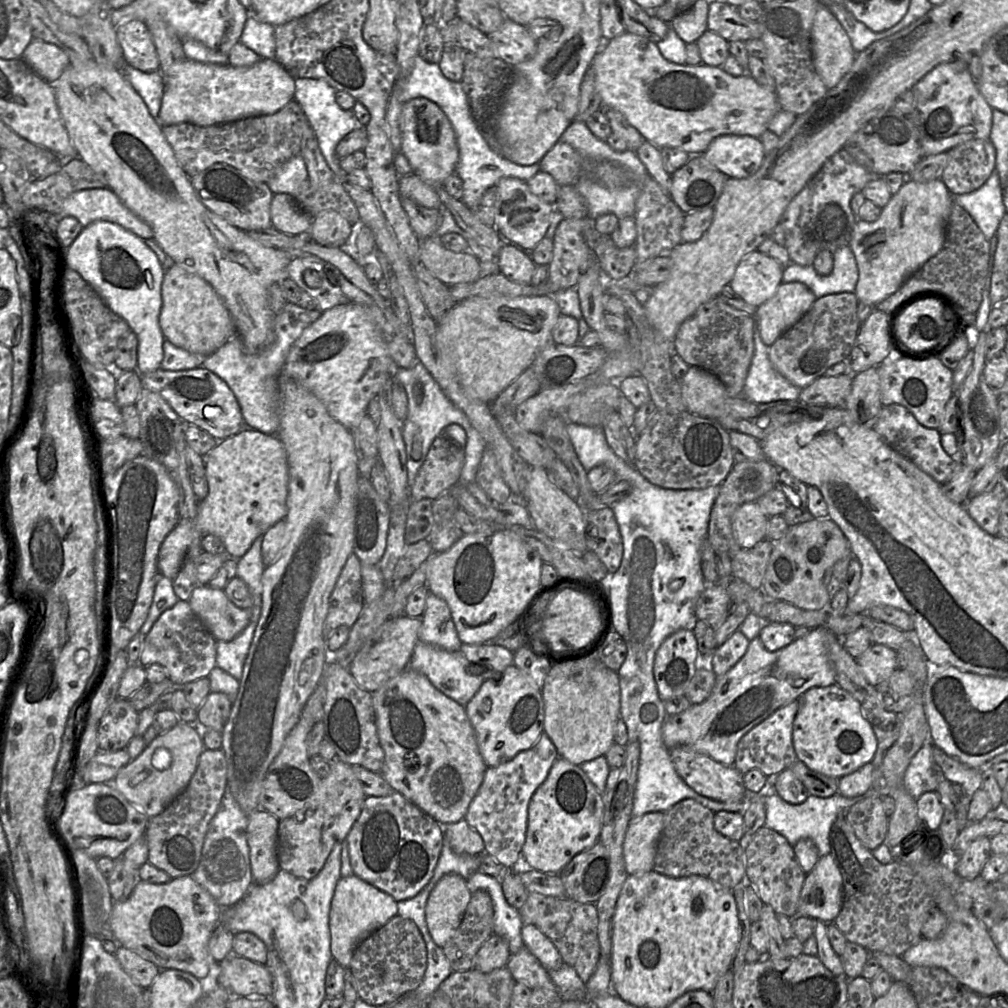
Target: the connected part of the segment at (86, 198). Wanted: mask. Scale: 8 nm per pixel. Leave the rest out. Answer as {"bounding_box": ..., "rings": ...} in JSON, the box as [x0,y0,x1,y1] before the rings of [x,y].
{"bounding_box":[51,188,153,240],"rings":[[[92,188],[74,192],[65,199],[61,213],[59,215],[51,216],[58,216],[59,221],[66,216],[74,217],[83,227],[91,224],[94,221],[108,221],[120,225],[142,240],[152,238],[153,236],[150,226],[133,214],[108,188]]]}

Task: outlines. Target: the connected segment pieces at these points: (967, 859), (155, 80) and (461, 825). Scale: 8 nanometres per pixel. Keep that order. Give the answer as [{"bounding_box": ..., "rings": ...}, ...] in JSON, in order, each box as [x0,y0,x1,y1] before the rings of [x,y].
[{"bounding_box":[955,838,991,880],"rings":[[[977,838],[964,851],[955,867],[955,871],[966,880],[976,879],[991,855],[991,838]]]},{"bounding_box":[123,64,164,120],"rings":[[[125,64],[123,74],[144,101],[150,115],[158,120],[164,92],[164,77],[161,71],[143,72]]]},{"bounding_box":[443,819,485,854],"rings":[[[464,819],[443,826],[443,835],[456,854],[485,854],[482,837]]]}]

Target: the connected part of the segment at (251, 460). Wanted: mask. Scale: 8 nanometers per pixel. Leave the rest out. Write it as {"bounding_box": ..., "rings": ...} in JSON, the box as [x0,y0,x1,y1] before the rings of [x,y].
{"bounding_box":[158,427,288,579],"rings":[[[248,427],[218,441],[204,456],[208,495],[199,502],[194,520],[180,518],[166,536],[158,553],[158,571],[173,579],[196,537],[213,534],[221,539],[226,554],[241,558],[259,536],[287,515],[288,460],[284,445],[275,435],[267,435]]]}

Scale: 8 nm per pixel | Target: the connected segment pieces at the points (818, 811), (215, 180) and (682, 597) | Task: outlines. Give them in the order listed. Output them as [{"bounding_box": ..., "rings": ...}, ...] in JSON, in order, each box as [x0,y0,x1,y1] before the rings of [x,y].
[{"bounding_box":[764,786,888,856],"rings":[[[888,786],[885,788],[872,787],[863,795],[857,797],[845,797],[839,792],[830,797],[818,797],[809,795],[800,804],[791,804],[776,794],[773,787],[767,787],[765,791],[766,820],[764,826],[771,828],[783,835],[793,847],[798,840],[810,838],[817,847],[819,856],[830,854],[830,829],[839,815],[843,815],[852,805],[871,796],[884,797],[888,795]]]},{"bounding_box":[190,163,274,232],"rings":[[[223,163],[210,166],[191,177],[190,181],[199,202],[238,229],[249,232],[272,227],[270,206],[274,194],[266,183],[248,179],[235,168]]]},{"bounding_box":[567,423,754,818],"rings":[[[567,423],[567,434],[580,463],[587,472],[597,466],[606,466],[613,470],[616,480],[625,480],[631,485],[631,492],[627,496],[609,506],[614,512],[623,541],[621,565],[614,574],[608,572],[605,579],[599,581],[606,588],[611,601],[613,628],[627,646],[627,656],[617,671],[620,687],[620,719],[626,725],[628,741],[638,741],[640,745],[631,818],[639,818],[649,812],[664,813],[683,799],[694,799],[713,812],[730,811],[743,814],[754,792],[746,790],[741,801],[717,801],[698,794],[677,774],[669,749],[662,740],[662,725],[667,714],[665,701],[659,697],[653,674],[655,655],[663,641],[678,630],[690,627],[693,621],[697,620],[694,615],[695,605],[706,588],[701,568],[702,545],[706,540],[711,509],[720,487],[685,490],[660,488],[650,483],[633,465],[614,453],[601,427]]]}]

